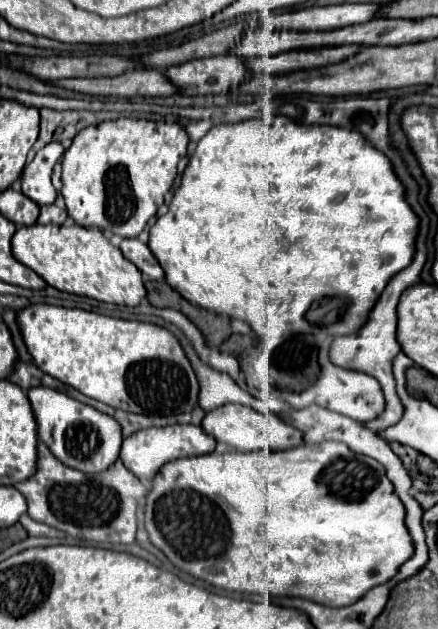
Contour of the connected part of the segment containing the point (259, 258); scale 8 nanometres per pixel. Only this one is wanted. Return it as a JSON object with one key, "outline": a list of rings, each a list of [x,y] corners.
{"outline":[[[276,115],[270,121],[248,119],[240,123],[214,125],[196,143],[188,167],[182,173],[182,183],[168,205],[168,213],[158,217],[158,221],[150,229],[148,247],[158,259],[160,267],[164,269],[166,283],[174,291],[178,291],[186,301],[220,315],[228,315],[230,319],[246,321],[262,339],[262,345],[268,345],[268,343],[280,343],[288,335],[300,335],[300,333],[306,335],[326,333],[334,337],[356,333],[356,329],[360,329],[360,325],[364,325],[364,321],[368,319],[368,309],[372,309],[384,285],[398,273],[398,269],[404,269],[404,265],[412,261],[412,237],[416,237],[416,233],[418,233],[418,219],[404,201],[402,183],[392,171],[390,161],[384,159],[382,153],[376,153],[376,149],[372,149],[372,145],[368,145],[368,141],[360,137],[360,133],[328,125],[302,125],[284,115]]]}

